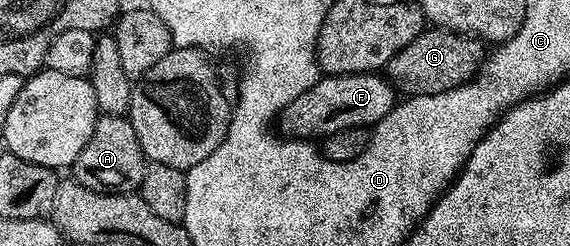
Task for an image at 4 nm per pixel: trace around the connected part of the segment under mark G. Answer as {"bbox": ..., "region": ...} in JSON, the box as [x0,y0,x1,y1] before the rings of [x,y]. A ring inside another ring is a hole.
{"bbox":[385,27,484,94],"region":[[[438,27],[424,28],[409,44],[401,47],[393,59],[385,66],[388,78],[404,94],[440,93],[464,85],[478,74],[484,60],[484,42],[470,33],[456,33],[454,29]],[[403,88],[403,89],[402,89]]]}

